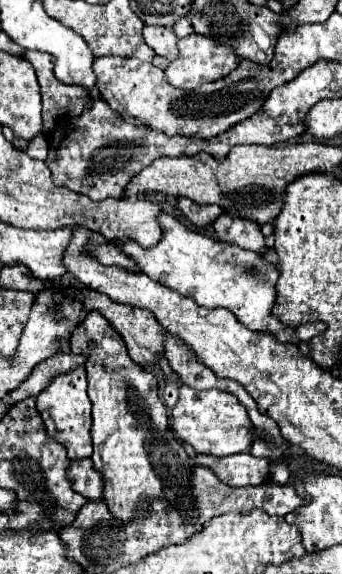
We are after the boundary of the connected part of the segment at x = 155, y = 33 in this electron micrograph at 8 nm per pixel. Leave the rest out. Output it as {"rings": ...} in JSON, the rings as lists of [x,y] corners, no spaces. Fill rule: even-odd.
{"rings":[[[145,26],[143,28],[143,40],[147,46],[153,48],[153,52],[165,60],[175,60],[177,58],[177,36],[169,28],[153,28]]]}

